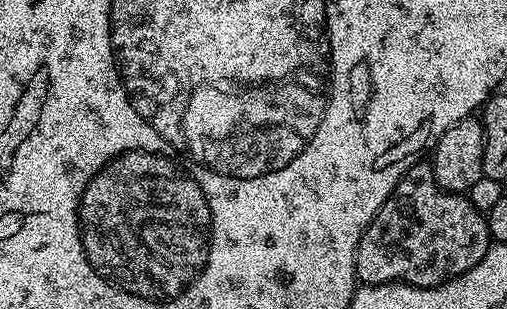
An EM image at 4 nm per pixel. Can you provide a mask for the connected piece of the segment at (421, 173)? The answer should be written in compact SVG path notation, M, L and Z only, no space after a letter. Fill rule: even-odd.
M414 164L395 184L391 196L367 224L357 249L357 276L366 286L384 282L406 282L409 286L438 286L467 272L487 256L491 245L486 215L473 207L465 194L444 190L435 180L432 165Z

